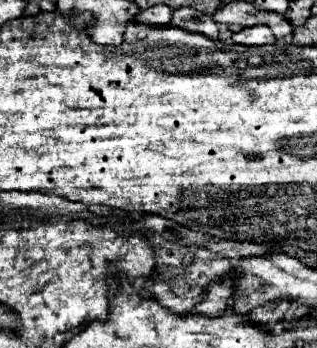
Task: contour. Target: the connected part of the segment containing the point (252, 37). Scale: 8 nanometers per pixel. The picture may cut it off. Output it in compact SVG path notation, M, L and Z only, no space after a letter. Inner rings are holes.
M254 26L254 28L244 28L238 34L232 34L234 44L244 44L244 46L264 46L264 44L274 44L276 38L268 26Z

